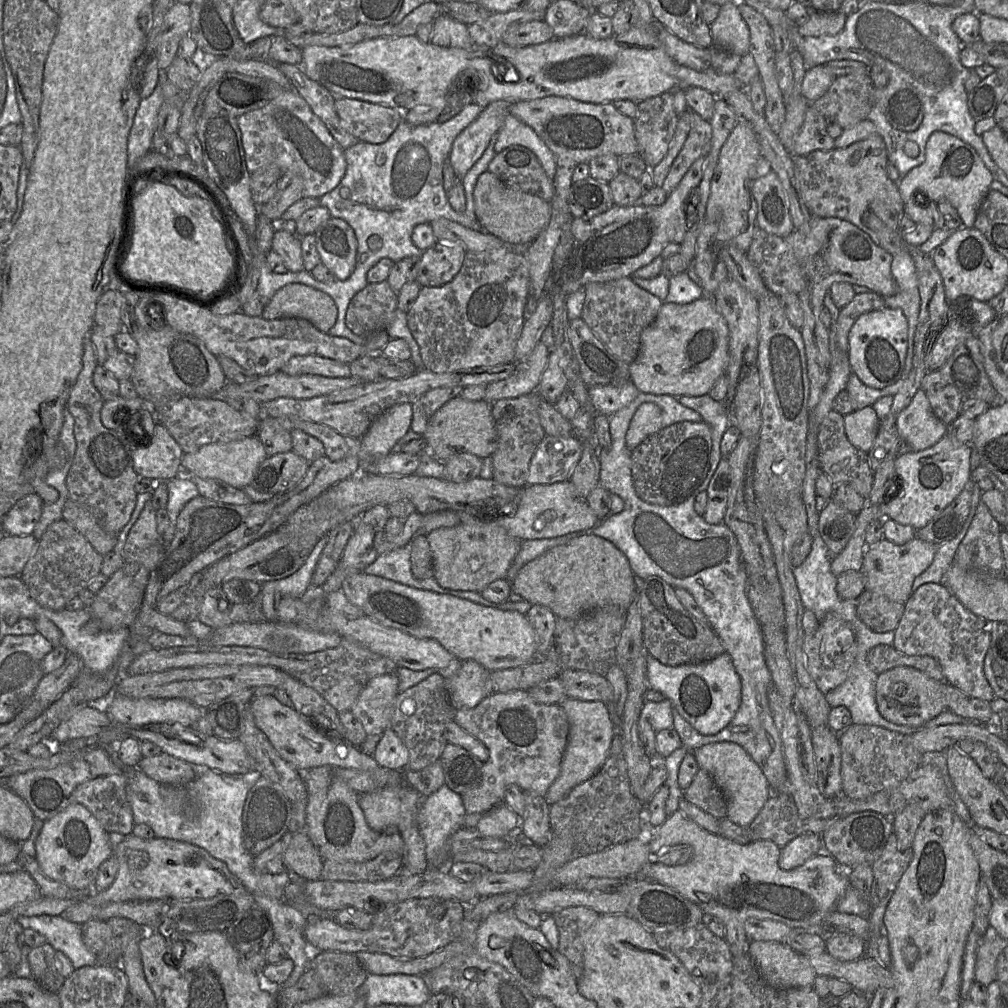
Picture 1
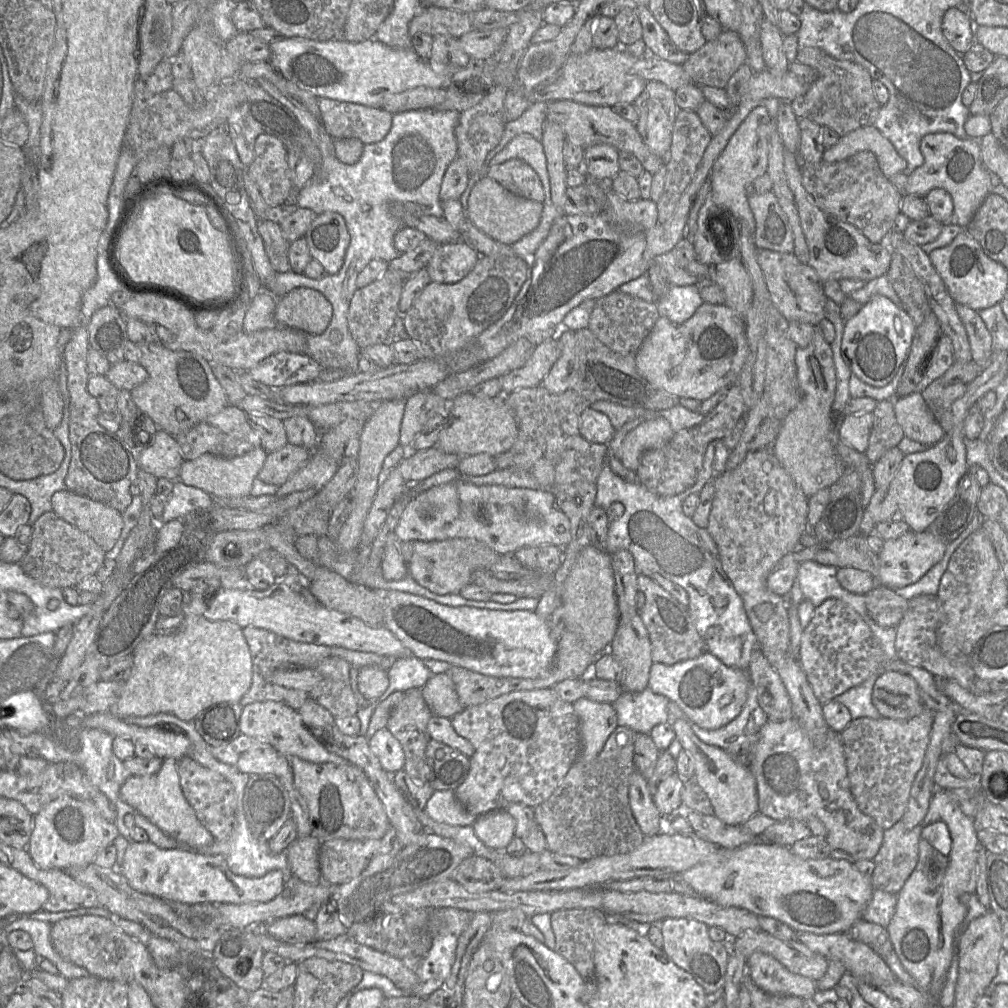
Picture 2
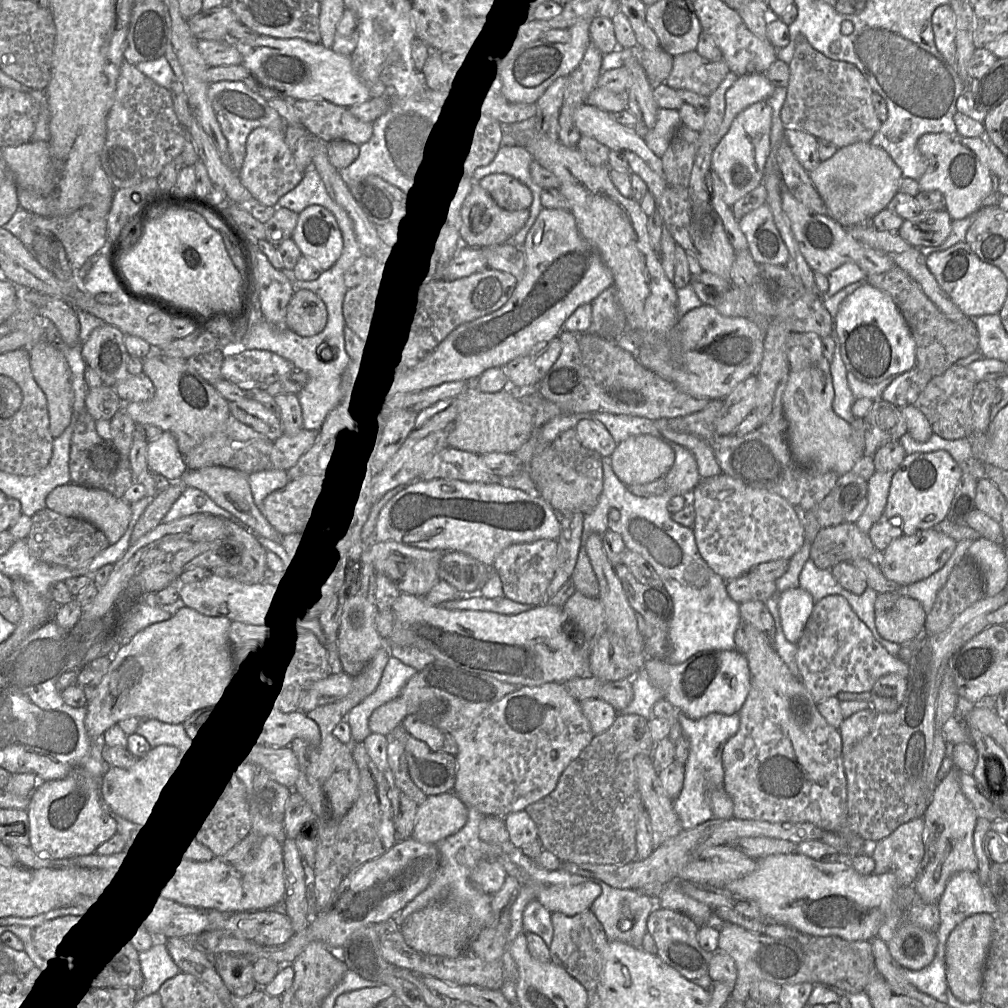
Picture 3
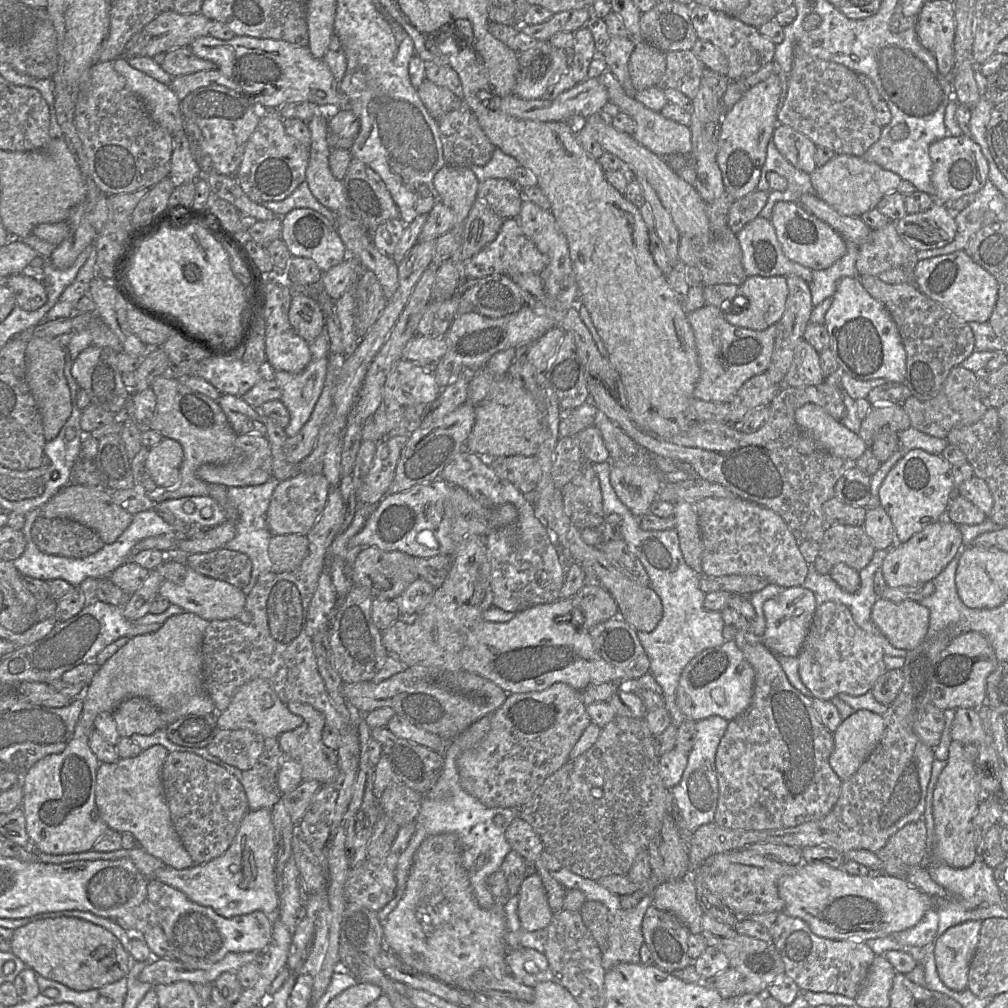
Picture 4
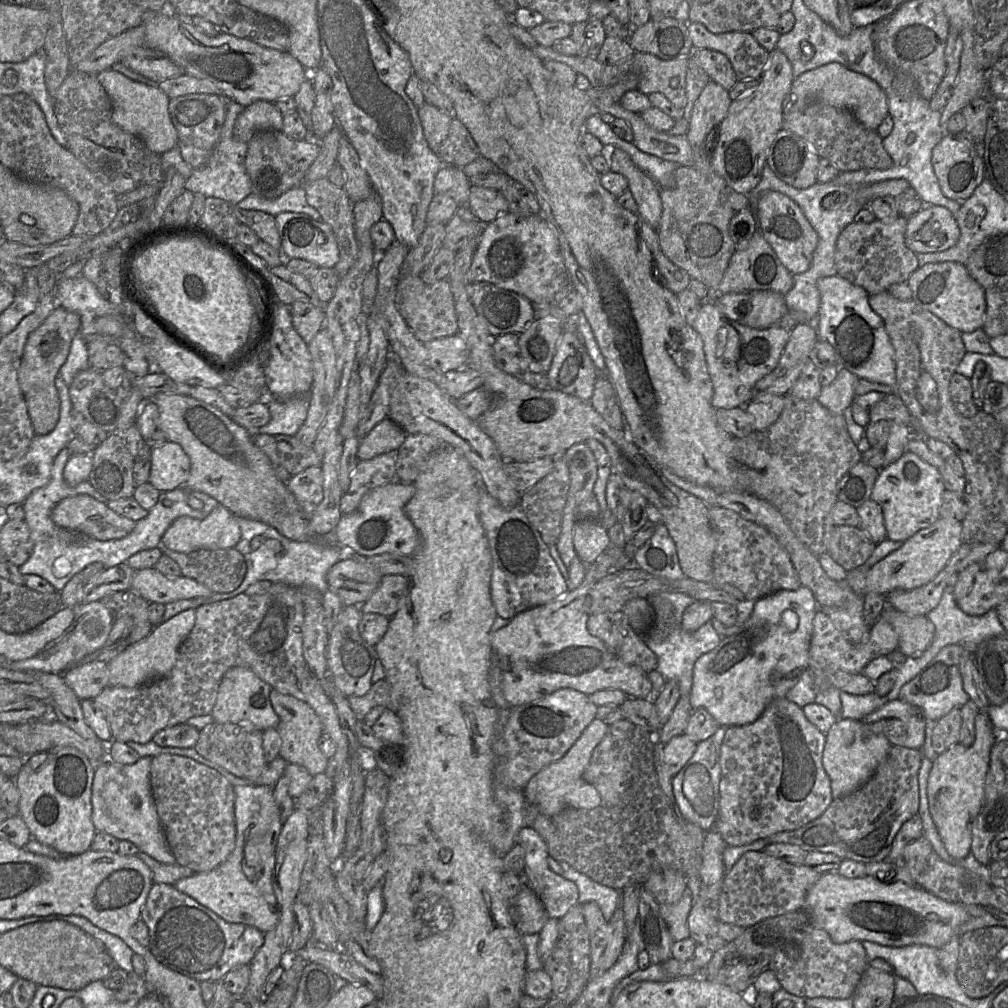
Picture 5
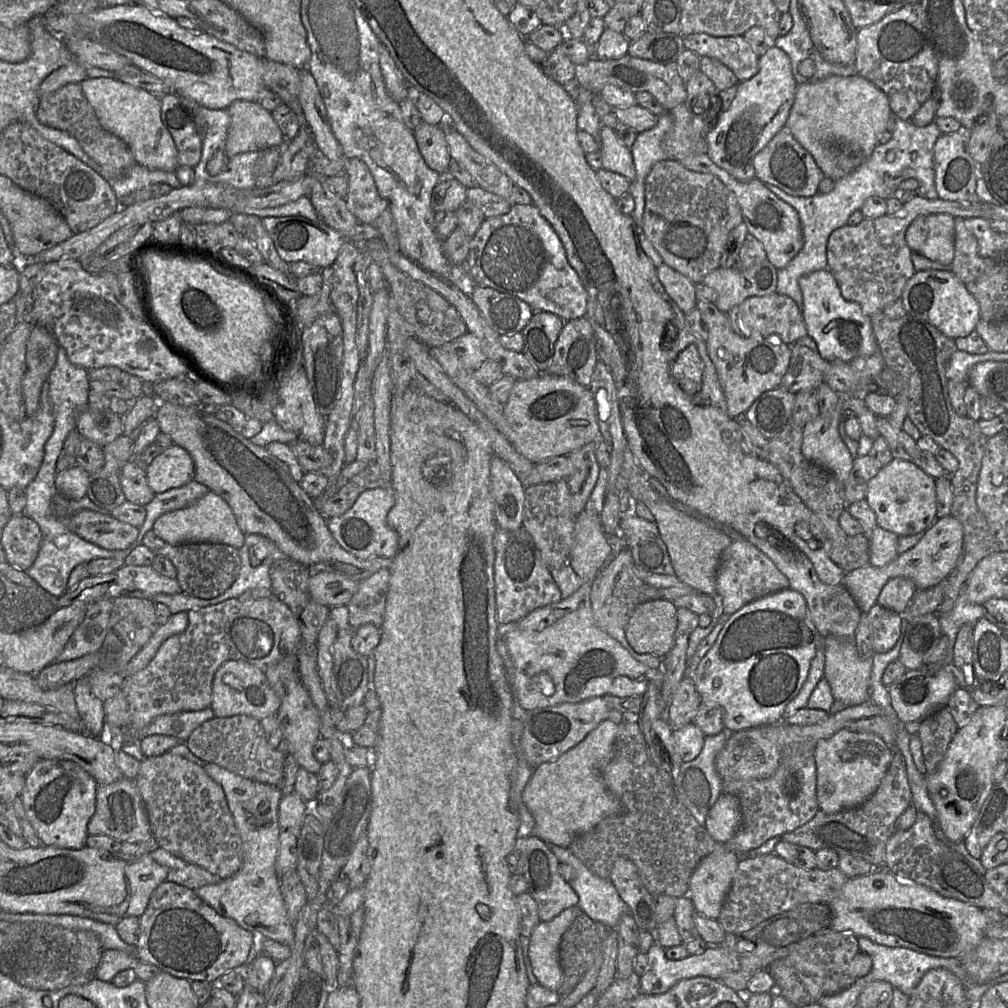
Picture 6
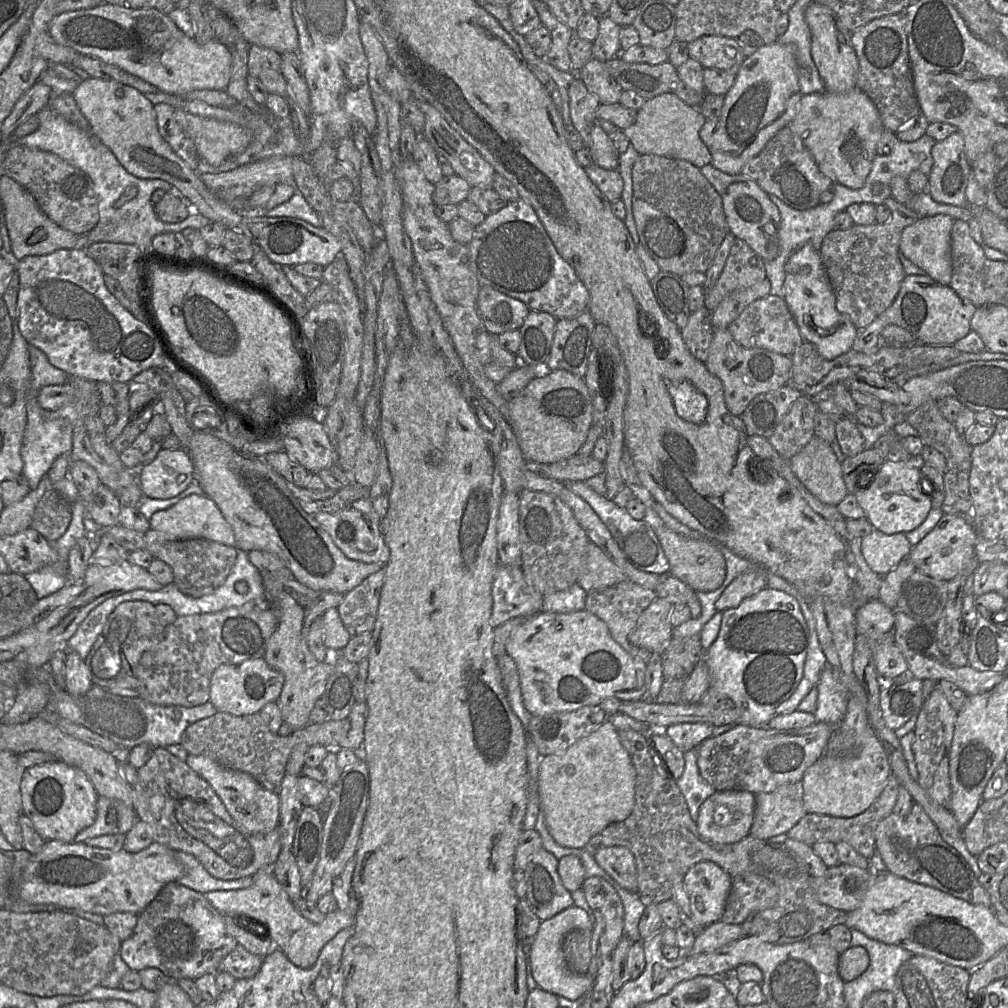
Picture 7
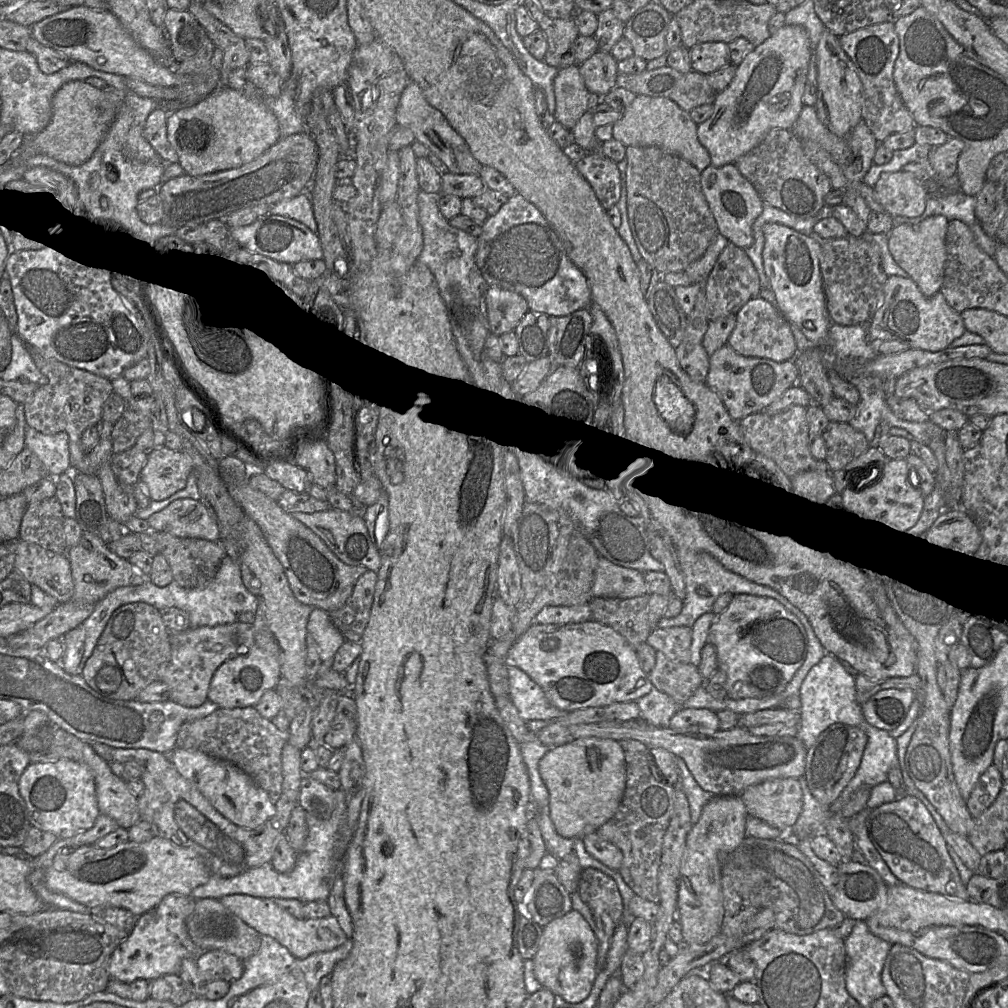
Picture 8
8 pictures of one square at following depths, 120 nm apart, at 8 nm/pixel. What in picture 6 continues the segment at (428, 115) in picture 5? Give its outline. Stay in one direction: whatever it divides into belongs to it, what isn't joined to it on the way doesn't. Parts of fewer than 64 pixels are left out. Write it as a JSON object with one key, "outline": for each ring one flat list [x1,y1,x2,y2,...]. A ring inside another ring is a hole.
{"outline":[[421,122,414,129,414,137,426,164,432,170,443,174,448,171,452,158,441,125]]}

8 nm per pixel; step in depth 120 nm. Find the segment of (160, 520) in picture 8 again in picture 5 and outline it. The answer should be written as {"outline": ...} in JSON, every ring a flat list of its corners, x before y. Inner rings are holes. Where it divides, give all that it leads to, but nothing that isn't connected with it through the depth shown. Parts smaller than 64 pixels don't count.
{"outline":[[219,504,205,519,177,518,164,533,162,543,172,551,189,553,233,548,241,537,237,516]]}

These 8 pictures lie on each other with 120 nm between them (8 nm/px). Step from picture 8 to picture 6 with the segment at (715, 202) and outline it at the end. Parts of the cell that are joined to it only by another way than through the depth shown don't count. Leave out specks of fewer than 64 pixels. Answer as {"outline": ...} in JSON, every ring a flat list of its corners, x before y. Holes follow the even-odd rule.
{"outline":[[704,153,689,155,679,162,689,170,713,174,736,195,742,212,742,222,746,224,748,233,761,242,766,259,777,269,786,267,802,249,804,239,797,211,766,188,766,183,757,178,748,182,738,181]]}

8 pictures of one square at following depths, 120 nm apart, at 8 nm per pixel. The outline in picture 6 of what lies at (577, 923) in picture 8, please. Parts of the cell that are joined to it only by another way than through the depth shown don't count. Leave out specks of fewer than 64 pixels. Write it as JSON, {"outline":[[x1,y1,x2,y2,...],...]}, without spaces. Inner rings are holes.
{"outline":[[576,905,549,921,540,921,530,937,529,957,540,985,557,992,563,983,560,964,562,935,583,911]]}

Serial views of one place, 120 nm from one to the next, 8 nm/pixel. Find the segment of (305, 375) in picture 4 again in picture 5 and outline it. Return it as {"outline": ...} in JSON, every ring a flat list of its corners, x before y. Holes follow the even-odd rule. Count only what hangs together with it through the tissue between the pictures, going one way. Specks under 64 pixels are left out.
{"outline":[[308,395,295,396,286,401,271,400,268,403,268,409,270,412,269,422,256,431,249,431,251,435,295,436,308,414]]}

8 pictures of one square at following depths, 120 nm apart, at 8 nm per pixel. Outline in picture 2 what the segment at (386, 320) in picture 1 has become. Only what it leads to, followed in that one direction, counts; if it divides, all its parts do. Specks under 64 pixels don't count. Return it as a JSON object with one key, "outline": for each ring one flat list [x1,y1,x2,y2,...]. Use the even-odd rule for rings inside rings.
{"outline":[[387,269,375,281,357,289,353,294,348,309,348,329,361,349,388,342,389,333,399,312,403,283,397,274]]}

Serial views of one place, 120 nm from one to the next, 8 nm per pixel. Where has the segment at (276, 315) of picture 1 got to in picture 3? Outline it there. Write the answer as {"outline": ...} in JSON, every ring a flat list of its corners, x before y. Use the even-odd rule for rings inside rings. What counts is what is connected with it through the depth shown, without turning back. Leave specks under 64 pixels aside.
{"outline":[[309,290,295,291,287,305,286,326,301,337,312,337,323,331,327,308,322,299]]}

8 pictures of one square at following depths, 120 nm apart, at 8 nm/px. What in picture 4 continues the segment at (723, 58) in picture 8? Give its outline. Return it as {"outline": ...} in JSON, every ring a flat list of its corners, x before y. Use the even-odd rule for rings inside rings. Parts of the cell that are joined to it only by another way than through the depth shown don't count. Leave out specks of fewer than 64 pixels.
{"outline":[[696,4,691,6,690,18,697,38,711,42,726,56,728,60,727,77,730,81,743,80,759,71,766,64,774,62,776,45,761,35,757,28,724,12]]}

